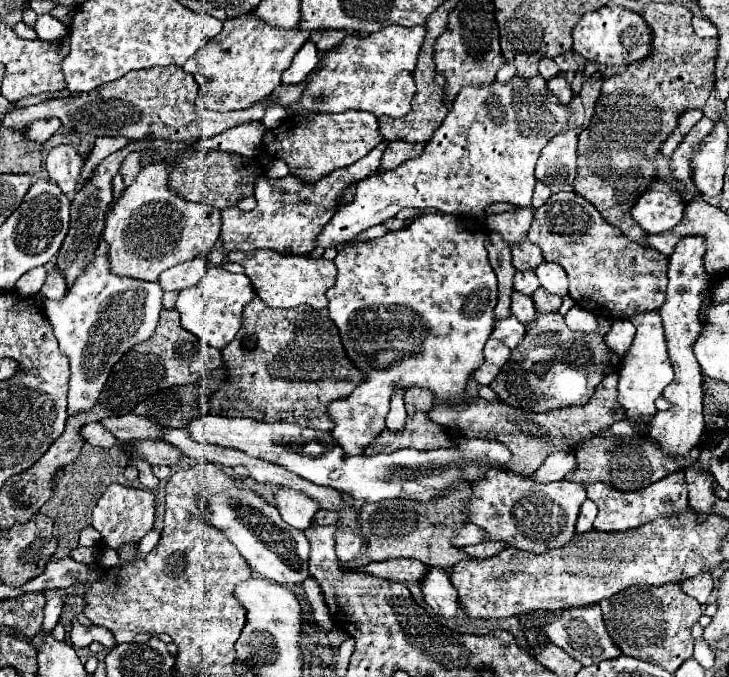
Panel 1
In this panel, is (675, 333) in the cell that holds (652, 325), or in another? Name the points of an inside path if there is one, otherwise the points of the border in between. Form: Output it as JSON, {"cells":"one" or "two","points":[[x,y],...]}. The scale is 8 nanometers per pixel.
{"cells":"two","points":[[658,312],[662,319],[668,356],[674,371],[674,380],[666,386],[663,396]]}

